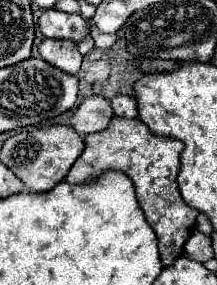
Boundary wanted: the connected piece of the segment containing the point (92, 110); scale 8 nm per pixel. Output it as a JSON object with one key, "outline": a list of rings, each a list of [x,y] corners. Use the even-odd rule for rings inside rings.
{"outline":[[[93,94],[93,96],[83,98],[83,102],[77,106],[71,118],[71,126],[81,136],[87,136],[87,134],[105,130],[111,118],[113,118],[113,110],[109,106],[109,100],[99,94]]]}

